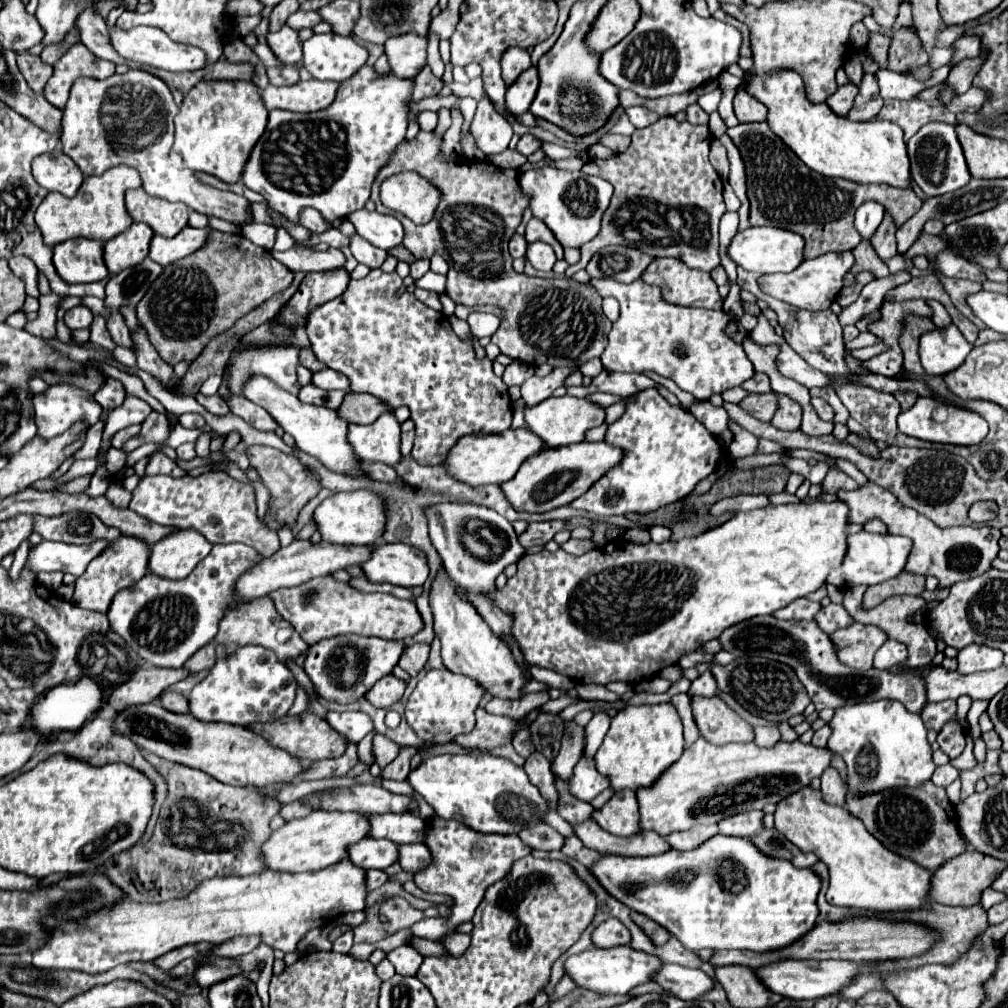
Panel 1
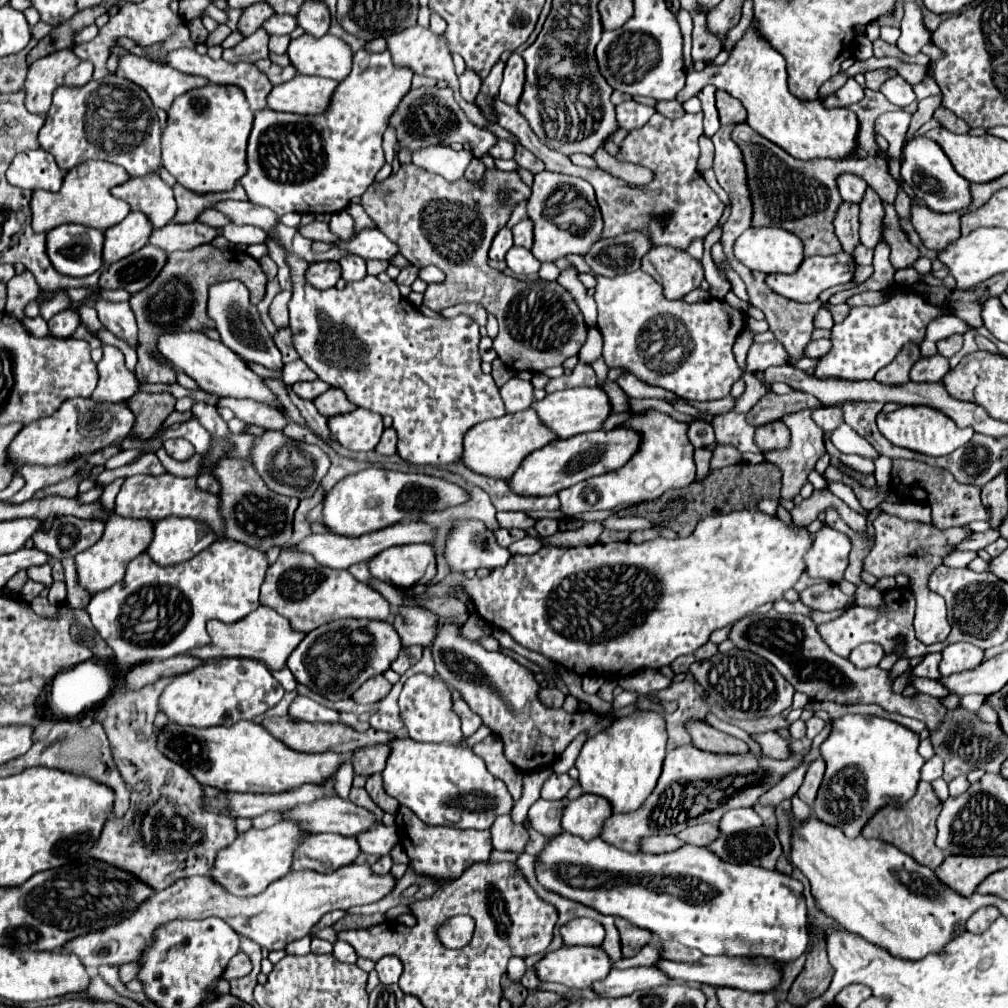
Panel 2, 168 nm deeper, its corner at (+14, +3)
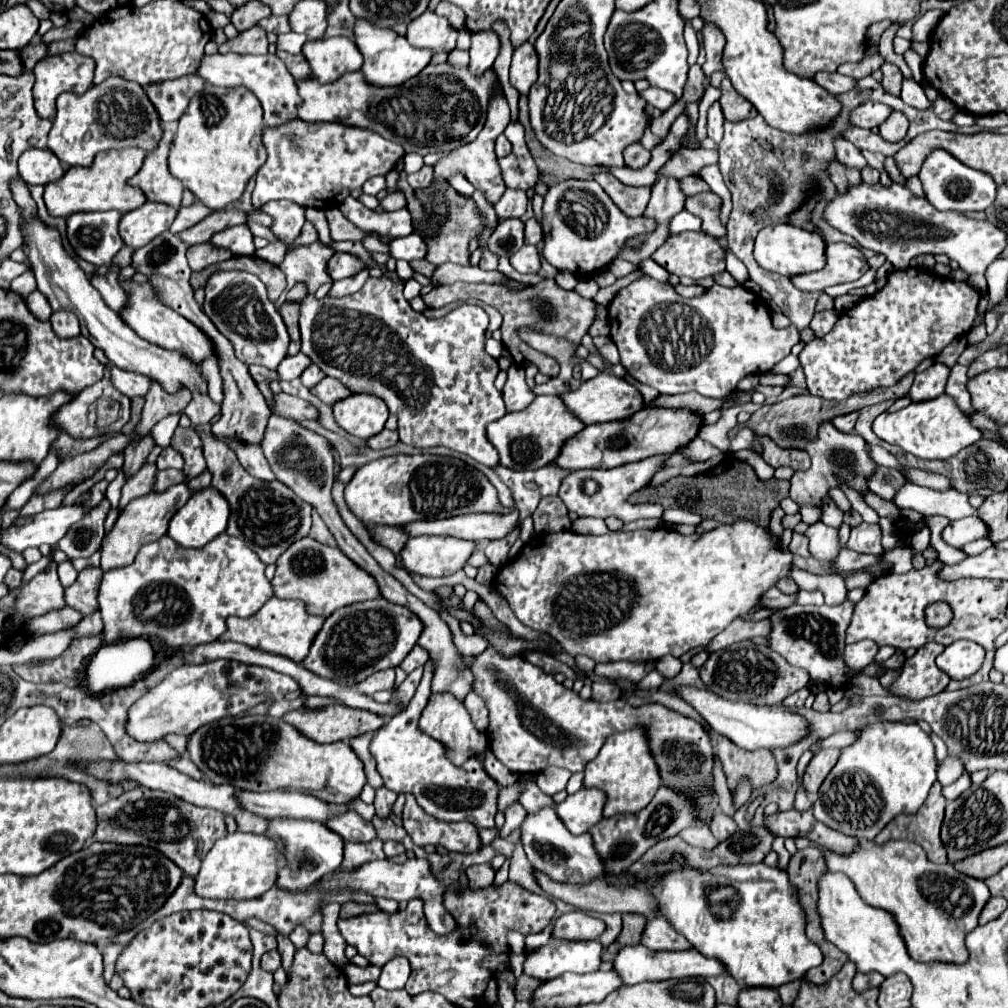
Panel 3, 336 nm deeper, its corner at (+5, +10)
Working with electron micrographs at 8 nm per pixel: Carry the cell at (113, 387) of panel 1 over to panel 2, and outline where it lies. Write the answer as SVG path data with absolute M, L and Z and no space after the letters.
M104 344L104 358L98 364L100 380L96 390L92 392L92 398L96 402L126 402L134 392L138 392L138 378L134 372L130 372L124 364L124 354L114 348Z

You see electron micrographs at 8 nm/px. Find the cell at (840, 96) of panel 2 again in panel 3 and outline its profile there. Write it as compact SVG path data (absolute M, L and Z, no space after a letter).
M817 73L813 77L813 81L817 81L823 89L831 91L833 95L841 95L847 91L853 91L857 87L857 81L851 77L843 77L839 73Z

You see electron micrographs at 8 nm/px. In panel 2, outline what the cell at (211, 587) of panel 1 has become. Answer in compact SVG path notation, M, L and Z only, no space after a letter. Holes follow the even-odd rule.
M226 538L216 540L192 560L170 568L154 564L144 552L128 564L126 574L118 584L92 596L86 612L96 632L114 650L118 664L134 666L146 660L164 660L206 646L208 620L216 618L230 624L256 610L260 606L258 592L266 570L266 554ZM140 622L148 622L144 634L138 634L136 630Z

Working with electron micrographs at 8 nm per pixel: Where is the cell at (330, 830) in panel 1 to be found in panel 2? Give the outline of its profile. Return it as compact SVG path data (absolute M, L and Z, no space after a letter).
M278 822L266 830L250 828L244 834L238 834L230 846L222 848L222 852L218 852L214 868L210 868L208 876L234 896L256 896L262 892L262 888L268 888L270 882L280 880L290 872L300 836L302 830L292 822Z

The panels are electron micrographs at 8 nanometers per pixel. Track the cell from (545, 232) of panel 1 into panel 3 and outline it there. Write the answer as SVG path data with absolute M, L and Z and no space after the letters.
M535 217L527 219L527 221L525 221L525 243L537 245L541 239L543 239L543 233L541 233L539 221L537 221Z

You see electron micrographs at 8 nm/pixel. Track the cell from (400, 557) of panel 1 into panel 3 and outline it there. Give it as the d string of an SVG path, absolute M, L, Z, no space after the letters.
M421 535L407 541L399 551L399 559L403 569L409 573L423 577L447 577L463 569L473 549L473 541Z

